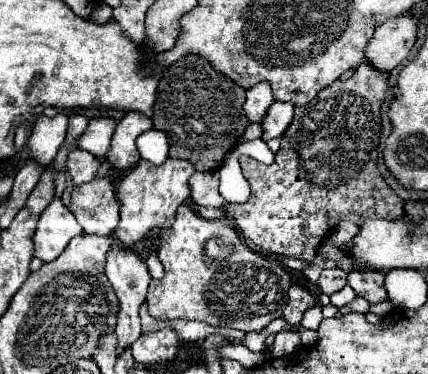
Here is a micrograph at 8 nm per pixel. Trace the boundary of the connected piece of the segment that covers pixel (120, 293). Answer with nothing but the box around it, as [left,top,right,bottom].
[105,246,151,354]

